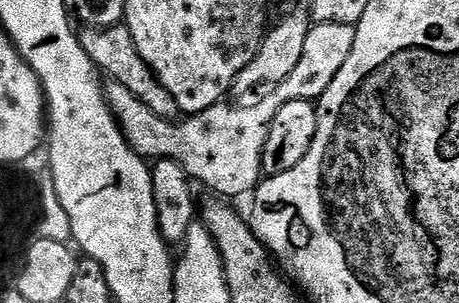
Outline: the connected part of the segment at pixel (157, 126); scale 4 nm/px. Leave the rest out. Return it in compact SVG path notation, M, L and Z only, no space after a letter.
M315 23L309 37L305 37L305 53L301 53L301 61L297 61L293 73L289 73L285 81L274 84L260 103L251 103L248 107L230 107L230 102L224 101L205 109L200 115L172 121L157 117L157 113L153 113L149 105L137 101L137 97L133 97L125 85L112 82L105 87L107 103L127 143L144 159L175 160L196 184L204 183L209 190L219 194L216 196L250 196L265 175L265 143L277 113L283 105L289 105L289 101L318 101L325 89L333 85L337 73L341 73L341 65L345 65L349 53L353 53L354 40L355 27L352 25Z

